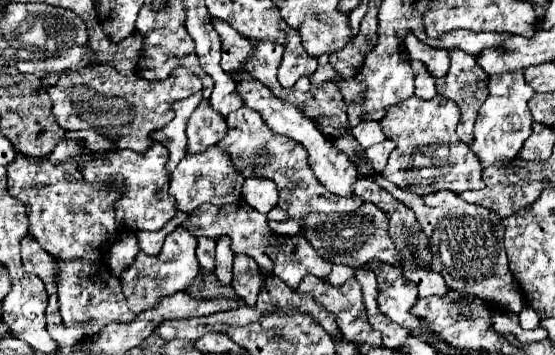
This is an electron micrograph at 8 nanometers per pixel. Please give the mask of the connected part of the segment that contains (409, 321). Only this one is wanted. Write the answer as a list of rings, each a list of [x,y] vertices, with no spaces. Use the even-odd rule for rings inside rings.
[[[378,259],[372,261],[372,271],[380,279],[380,311],[410,331],[424,331],[424,321],[410,313],[418,301],[418,285],[406,279],[400,269],[388,267]]]

